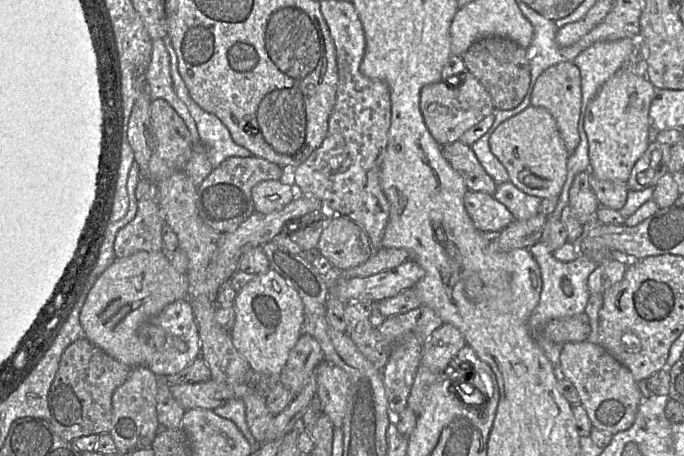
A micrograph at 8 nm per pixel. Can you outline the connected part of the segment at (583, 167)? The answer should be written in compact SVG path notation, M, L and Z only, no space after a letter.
M583 116L579 117L578 132L580 142L576 149L568 157L566 180L559 195L557 206L553 213L549 216L552 219L561 220L562 211L569 204L569 192L575 176L581 172L590 171L588 140L583 127Z

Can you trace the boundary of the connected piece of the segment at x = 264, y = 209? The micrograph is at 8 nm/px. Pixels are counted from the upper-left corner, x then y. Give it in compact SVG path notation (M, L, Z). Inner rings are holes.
M279 180L262 181L252 189L252 200L256 212L269 214L281 210L299 194L297 186Z

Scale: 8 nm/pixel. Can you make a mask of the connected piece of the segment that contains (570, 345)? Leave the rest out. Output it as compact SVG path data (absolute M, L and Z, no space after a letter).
M568 342L560 356L560 373L576 388L580 404L593 427L616 434L629 429L635 421L642 394L631 372L599 344Z

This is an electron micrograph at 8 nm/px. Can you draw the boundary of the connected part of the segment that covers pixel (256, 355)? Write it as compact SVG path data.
M275 270L256 275L236 294L234 301L235 322L230 336L232 343L253 371L279 377L286 363L288 353L302 333L304 306L297 291Z

